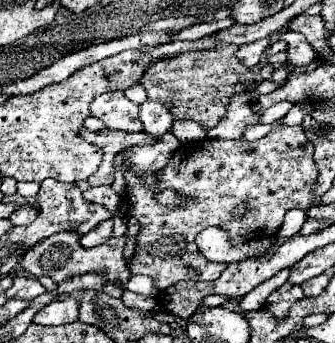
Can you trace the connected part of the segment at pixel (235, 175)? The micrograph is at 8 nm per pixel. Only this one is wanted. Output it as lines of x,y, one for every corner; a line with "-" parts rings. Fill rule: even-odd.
279,126
273,128
265,138
257,140
257,142
243,142
243,140
195,140
189,142
181,148
177,148
167,166
161,168
159,172
145,172
145,174
137,174
131,166
123,166
123,176
127,182
125,194
123,194
123,204
125,204
125,226
127,226
127,242
123,248
123,258
129,266
131,274
145,274
151,276
155,280
155,286
159,290
165,290
173,284
177,284
179,280
215,280
221,276
221,272
227,268
227,264
219,264
219,262
211,262
207,258
203,258
203,254
199,254
199,248
195,244
195,236
209,228
209,226
221,226
223,230
229,232
229,238
233,244
241,244
241,242
251,242
251,240
261,240
261,238
271,238
277,234
277,230
281,228
283,216
287,210
291,208
301,208
307,210
311,208
311,182
315,182
317,178
317,170
315,170
315,162
313,162
313,146
305,136
305,130
301,126
-
145,176
157,176
157,184
155,186
145,186
-
163,190
175,190
185,204
171,208
171,206
163,206
157,202
157,194
-
243,198
251,200
251,214
247,214
247,218
243,218
241,222
235,222
231,218
231,210
235,204
243,202
-
159,238
179,238
179,242
183,242
183,250
179,250
179,258
155,258
155,254
151,254
151,242
159,242

